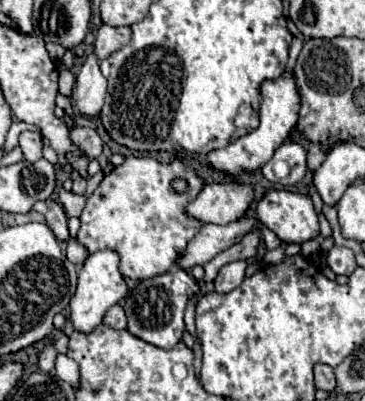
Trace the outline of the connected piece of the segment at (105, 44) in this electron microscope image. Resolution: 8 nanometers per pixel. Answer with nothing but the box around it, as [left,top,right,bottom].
[94,24,128,58]

